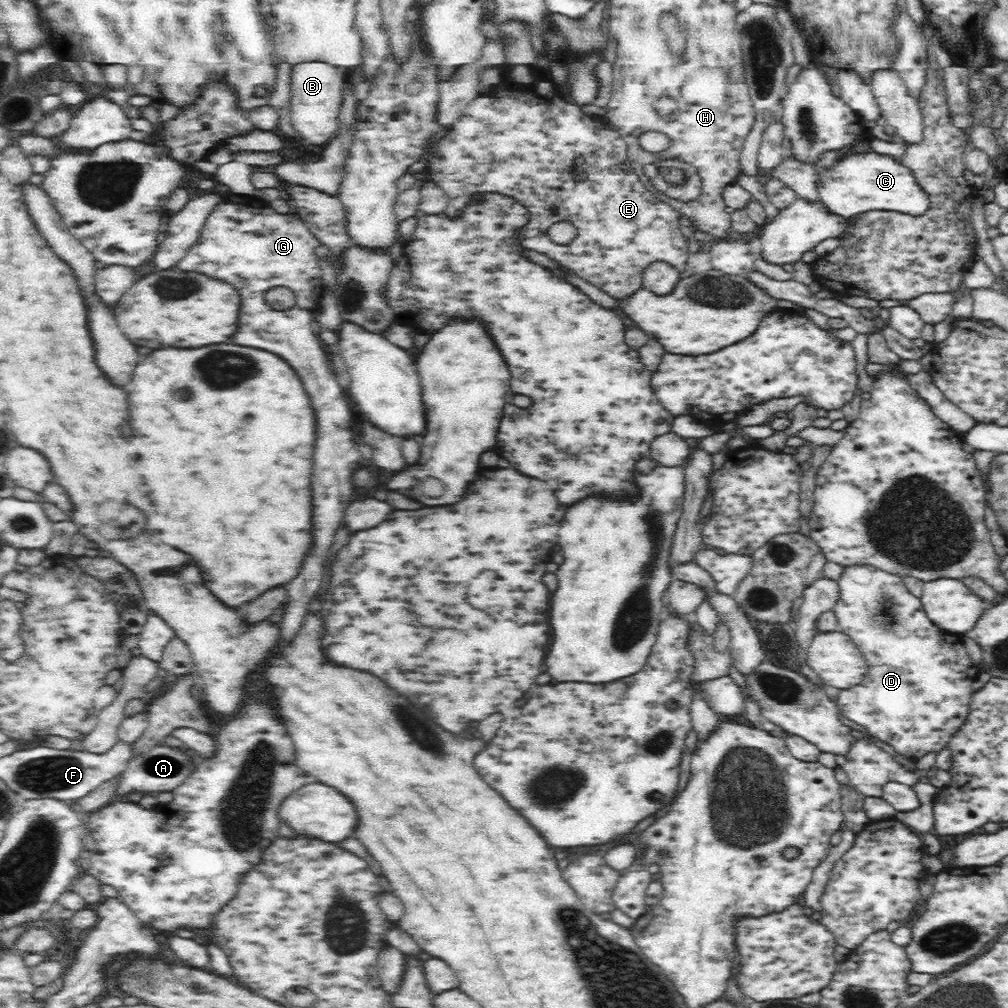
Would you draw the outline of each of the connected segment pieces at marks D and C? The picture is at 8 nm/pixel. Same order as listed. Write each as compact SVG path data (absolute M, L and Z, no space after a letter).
M858 563L843 566L836 581L839 596L831 611L836 617L837 628L849 636L870 668L859 685L838 692L837 703L843 716L862 726L867 736L887 743L908 759L918 760L930 752L940 752L966 722L972 682L979 674L964 643L956 642L954 633L938 628L926 618L921 600L906 588L902 577L896 573Z
M850 154L827 168L816 181L819 204L826 212L850 219L870 211L891 211L924 216L930 208L930 195L920 186L911 168L888 154Z

